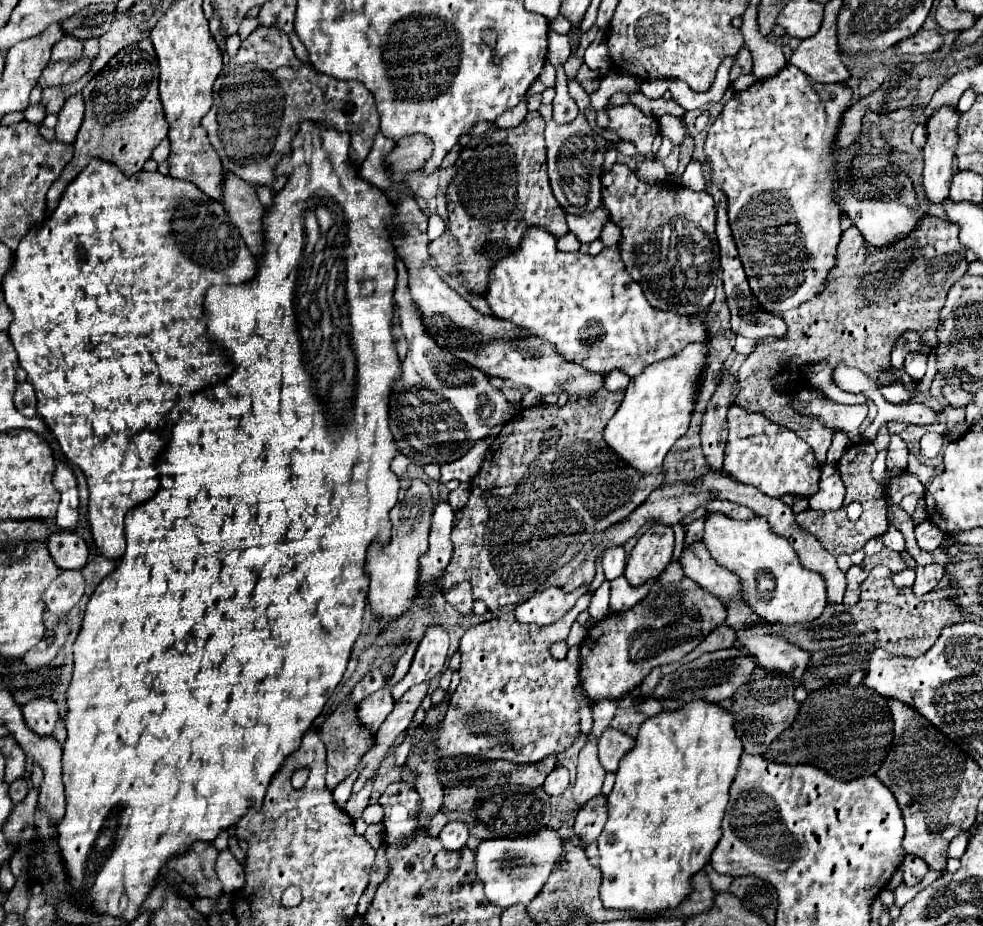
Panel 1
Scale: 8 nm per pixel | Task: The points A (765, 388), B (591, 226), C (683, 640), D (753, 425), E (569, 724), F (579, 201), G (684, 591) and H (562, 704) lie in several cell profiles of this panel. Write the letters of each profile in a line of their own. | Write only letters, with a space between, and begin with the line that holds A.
A
B
C G
D
E H
F

